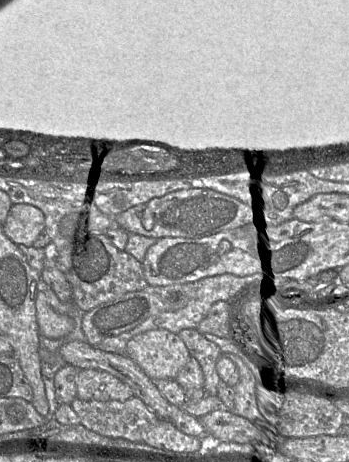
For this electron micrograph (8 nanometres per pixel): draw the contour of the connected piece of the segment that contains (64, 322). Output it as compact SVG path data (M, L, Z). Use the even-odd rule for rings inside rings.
M38 291L35 307L36 321L41 336L49 339L59 339L73 330L74 322L72 318L55 312L49 305L44 291Z

